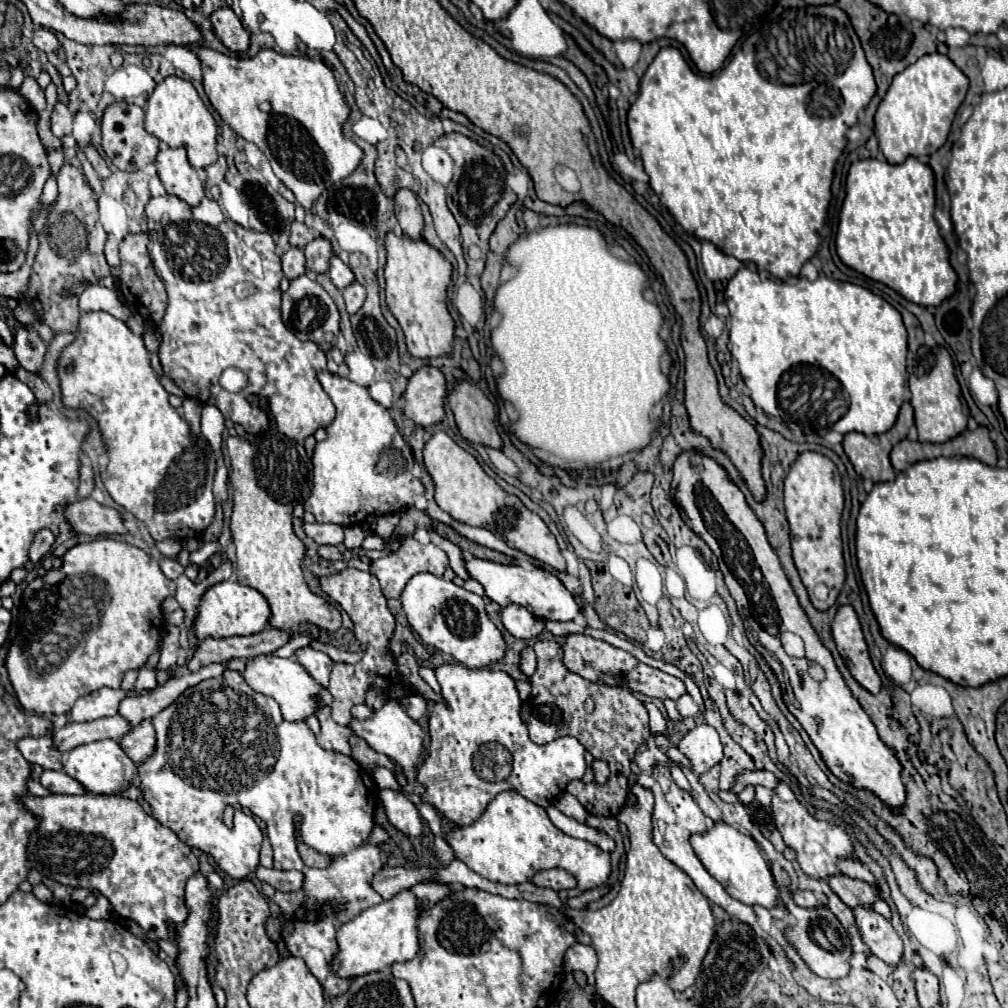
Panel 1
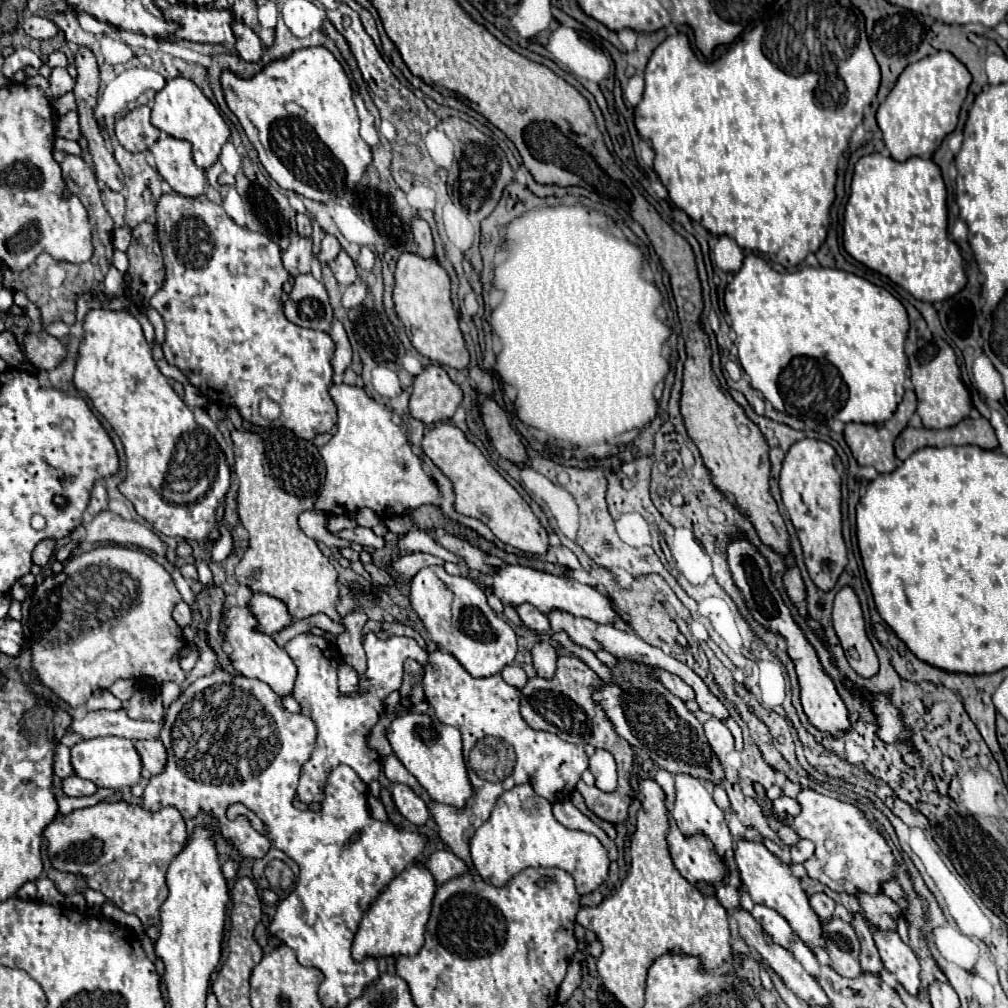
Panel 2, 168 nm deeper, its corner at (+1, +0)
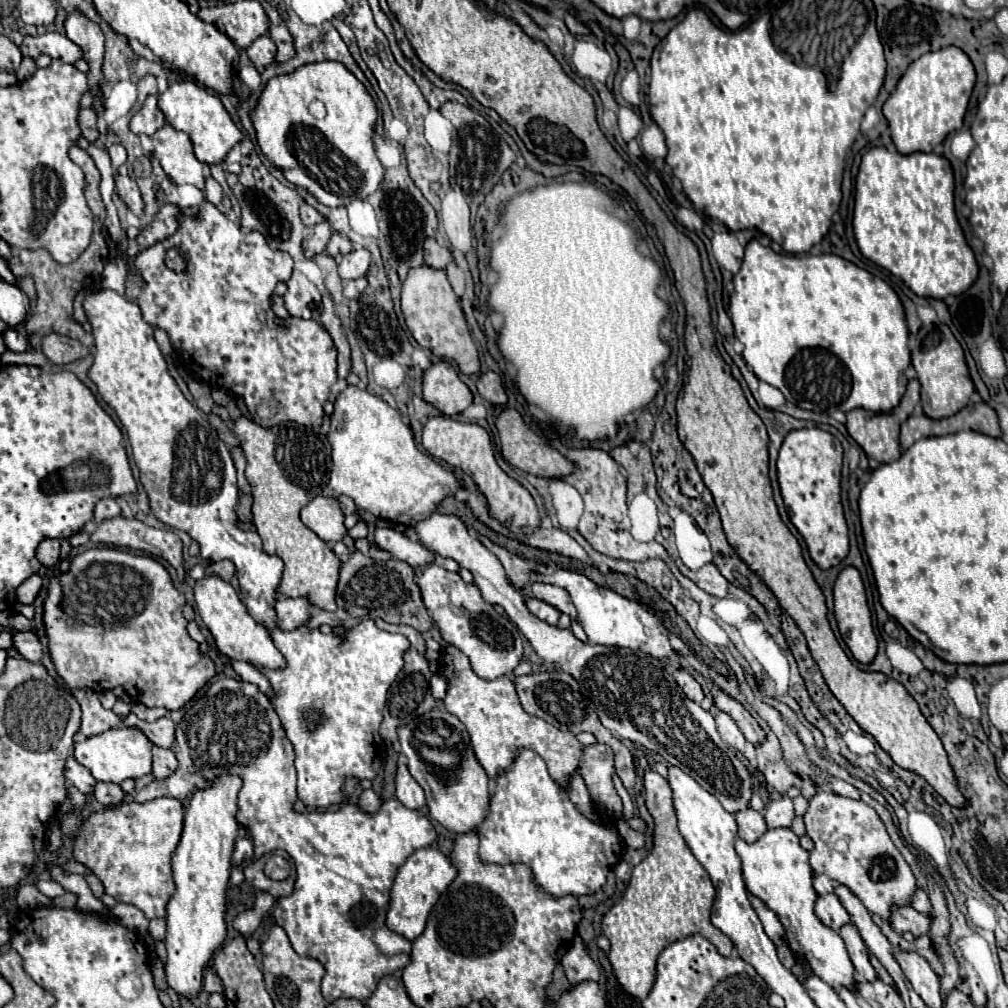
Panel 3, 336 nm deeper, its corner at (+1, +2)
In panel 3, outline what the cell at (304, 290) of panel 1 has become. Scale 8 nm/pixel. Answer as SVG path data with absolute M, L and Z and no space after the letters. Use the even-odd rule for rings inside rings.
M293 271L287 281L287 293L283 295L285 307L293 317L301 319L317 319L321 313L321 293L303 273Z

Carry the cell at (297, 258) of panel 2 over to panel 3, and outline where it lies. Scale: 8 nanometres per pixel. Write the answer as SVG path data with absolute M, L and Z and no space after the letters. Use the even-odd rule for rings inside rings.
M323 219L319 225L313 225L307 229L305 241L303 241L303 249L307 257L313 257L317 253L323 253L327 243L331 239L331 225L327 219Z

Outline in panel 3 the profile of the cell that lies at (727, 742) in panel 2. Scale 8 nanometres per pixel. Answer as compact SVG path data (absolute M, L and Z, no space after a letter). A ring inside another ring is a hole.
M723 711L717 713L717 719L715 721L717 721L717 731L723 737L723 741L727 741L737 751L745 751L745 743L747 741L743 737L743 733L739 731L737 723L727 713L723 713Z

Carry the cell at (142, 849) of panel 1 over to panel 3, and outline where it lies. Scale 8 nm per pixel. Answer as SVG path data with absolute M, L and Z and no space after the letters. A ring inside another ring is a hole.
M159 797L147 803L123 803L113 809L93 813L81 827L79 837L75 839L73 855L79 863L87 865L105 885L105 893L113 895L119 903L129 903L139 907L147 919L165 917L165 907L171 895L175 893L171 857L179 845L183 833L183 803L171 797Z

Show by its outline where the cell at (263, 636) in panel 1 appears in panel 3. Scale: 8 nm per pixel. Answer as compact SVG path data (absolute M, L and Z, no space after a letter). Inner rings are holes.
M355 551L347 563L341 565L339 587L337 587L337 611L329 613L317 609L307 627L327 625L343 625L345 629L355 627L363 619L383 619L387 623L407 623L415 627L419 633L425 633L433 627L433 619L423 605L419 585L415 583L415 571L411 565L399 559L375 561L361 551Z

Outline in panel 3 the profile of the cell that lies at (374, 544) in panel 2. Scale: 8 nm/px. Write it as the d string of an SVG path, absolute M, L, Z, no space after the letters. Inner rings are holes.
M375 529L373 533L375 543L389 551L393 557L409 563L411 567L419 567L419 565L429 565L435 561L435 553L425 549L421 543L411 541L409 537L405 537L403 533L395 531L395 529Z

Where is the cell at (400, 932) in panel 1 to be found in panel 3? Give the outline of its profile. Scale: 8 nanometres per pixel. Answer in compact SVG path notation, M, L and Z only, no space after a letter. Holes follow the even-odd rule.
M425 847L415 851L395 877L395 883L391 889L391 907L387 913L387 927L407 937L409 941L417 939L425 929L429 911L433 909L439 895L451 885L455 877L457 877L457 867L451 863L451 857L445 855L443 851L435 847Z

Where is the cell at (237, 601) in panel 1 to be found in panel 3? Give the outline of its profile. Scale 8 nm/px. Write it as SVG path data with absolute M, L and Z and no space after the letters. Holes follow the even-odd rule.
M279 597L277 599L277 625L285 631L297 629L301 625L305 625L311 617L311 603L307 601L307 597Z

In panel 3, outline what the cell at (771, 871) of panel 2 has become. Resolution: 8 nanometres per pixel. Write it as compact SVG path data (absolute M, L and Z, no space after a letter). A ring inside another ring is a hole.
M769 829L755 843L745 843L741 837L737 837L735 851L741 859L743 881L747 889L771 911L775 911L785 929L791 931L791 935L787 935L789 949L797 953L797 957L805 961L813 973L833 989L853 989L857 983L855 967L849 959L843 939L837 931L825 927L813 913L817 901L817 891L813 889L813 869L809 865L809 853L799 845L799 837L791 829Z

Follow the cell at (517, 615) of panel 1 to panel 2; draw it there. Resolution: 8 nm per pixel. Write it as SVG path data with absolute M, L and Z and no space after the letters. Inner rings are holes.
M529 603L517 605L515 611L517 611L517 615L521 617L521 621L523 621L523 625L527 629L533 629L533 631L539 631L539 633L541 631L549 631L549 619L547 619L547 615L543 615L535 607L531 607Z

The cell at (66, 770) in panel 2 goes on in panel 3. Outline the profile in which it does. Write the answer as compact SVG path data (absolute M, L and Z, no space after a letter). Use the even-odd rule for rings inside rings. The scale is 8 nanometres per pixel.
M69 757L67 759L67 765L65 765L65 777L71 781L71 785L75 785L83 795L93 795L91 789L93 785L97 783L95 777L91 775L91 771L87 767L83 767L81 763L75 761L75 757Z

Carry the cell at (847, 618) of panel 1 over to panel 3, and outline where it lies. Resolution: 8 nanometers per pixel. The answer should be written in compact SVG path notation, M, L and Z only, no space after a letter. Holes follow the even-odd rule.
M845 567L835 581L833 595L835 595L835 619L837 619L837 627L841 631L843 641L847 643L847 647L851 649L853 657L859 663L873 661L873 657L877 655L877 637L873 633L871 611L869 611L869 605L867 605L867 595L865 595L861 573L855 567Z

